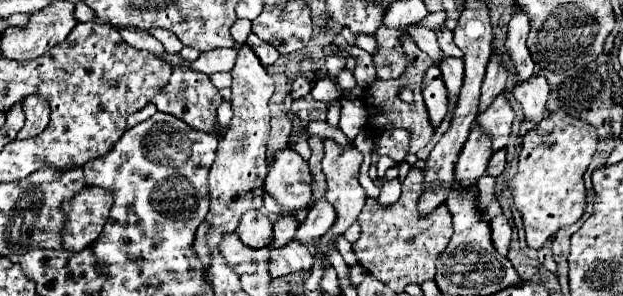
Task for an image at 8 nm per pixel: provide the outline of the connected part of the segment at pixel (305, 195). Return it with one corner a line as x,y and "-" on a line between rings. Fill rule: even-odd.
291,148
273,156
269,174
265,178
265,192
271,194
285,208
307,208
311,192
309,164

